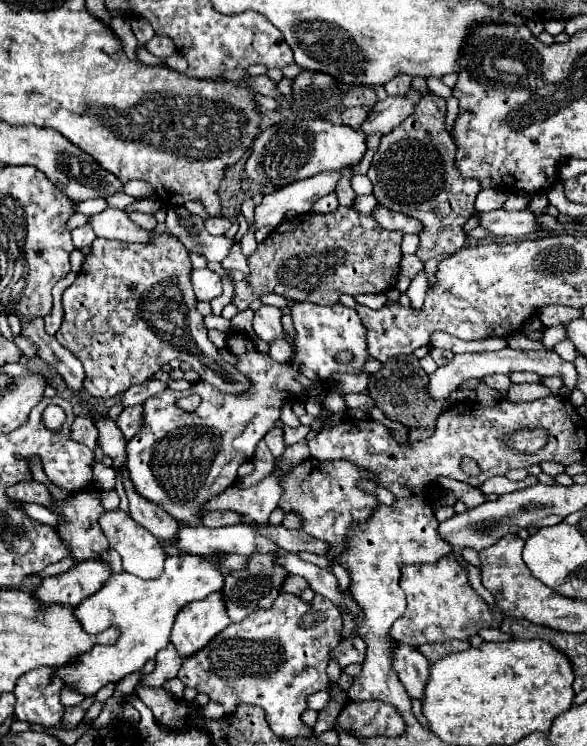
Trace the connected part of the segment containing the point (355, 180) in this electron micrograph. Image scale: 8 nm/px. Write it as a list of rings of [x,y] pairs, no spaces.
[[[354,175],[352,177],[352,189],[358,195],[368,195],[368,193],[372,193],[372,183],[364,175]]]

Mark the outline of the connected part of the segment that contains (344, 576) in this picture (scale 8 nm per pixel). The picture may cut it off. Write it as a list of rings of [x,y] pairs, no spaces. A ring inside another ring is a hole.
[[[333,562],[333,573],[338,579],[338,585],[342,591],[348,591],[350,585],[350,575],[339,563]]]

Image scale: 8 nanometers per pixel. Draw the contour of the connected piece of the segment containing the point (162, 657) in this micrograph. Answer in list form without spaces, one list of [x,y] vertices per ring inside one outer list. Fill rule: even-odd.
[[[168,645],[164,651],[160,651],[160,655],[156,655],[156,671],[146,675],[142,679],[142,685],[162,685],[166,679],[178,675],[180,671],[180,655],[176,653],[176,649],[172,645]]]

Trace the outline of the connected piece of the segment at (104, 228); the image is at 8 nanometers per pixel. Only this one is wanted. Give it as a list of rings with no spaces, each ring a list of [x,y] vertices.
[[[106,207],[104,211],[90,215],[90,223],[88,223],[96,237],[104,237],[104,239],[118,239],[118,241],[148,241],[150,239],[150,231],[138,229],[128,213],[114,209],[114,207]]]

